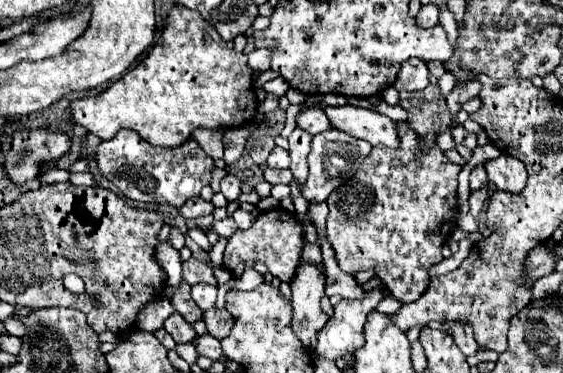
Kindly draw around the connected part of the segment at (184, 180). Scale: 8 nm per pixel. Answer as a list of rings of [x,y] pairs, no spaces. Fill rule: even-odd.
[[[123,129],[113,139],[101,141],[95,151],[95,161],[101,175],[111,181],[125,197],[141,203],[159,203],[181,207],[191,197],[197,197],[211,181],[213,159],[191,137],[175,149],[153,147],[135,131]]]

